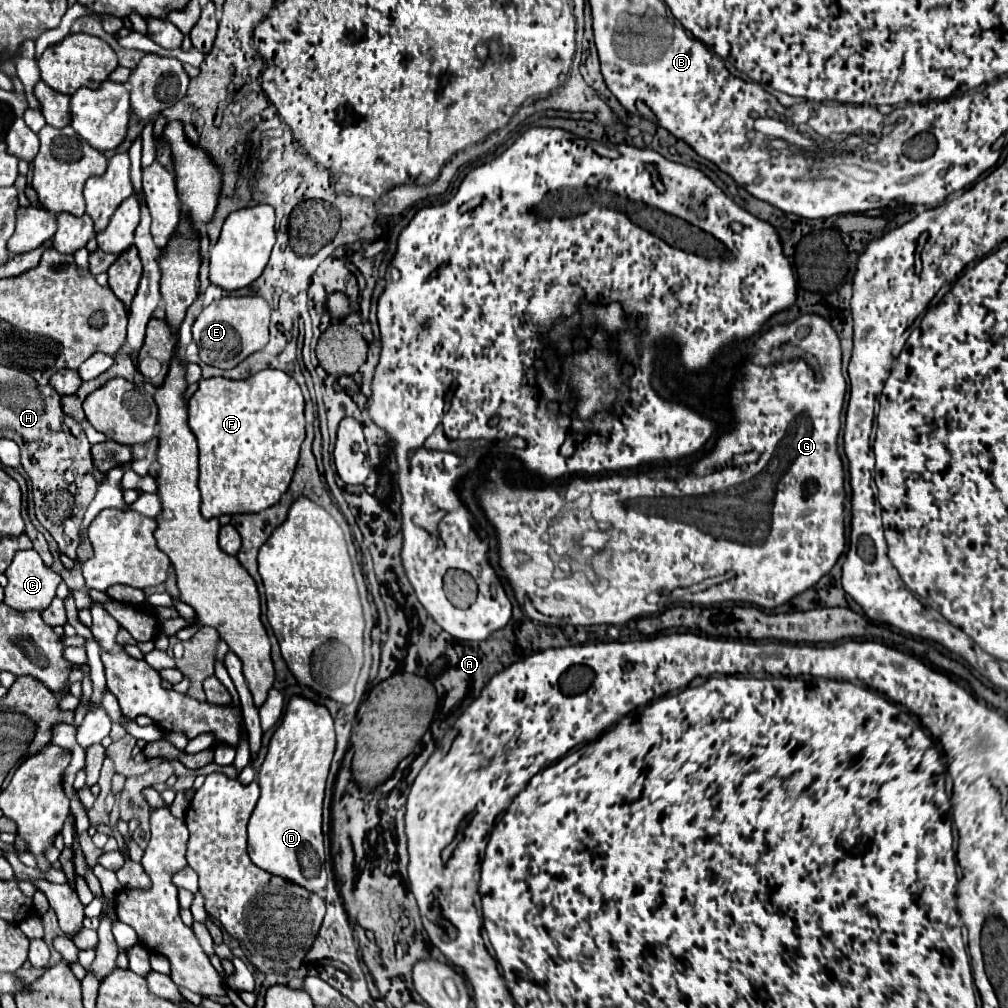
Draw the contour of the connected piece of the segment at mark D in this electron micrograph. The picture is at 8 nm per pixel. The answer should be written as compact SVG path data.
M291 696L287 702L283 722L275 730L267 756L261 764L257 782L261 786L261 798L251 814L249 820L249 856L251 860L271 872L279 874L291 882L297 882L311 892L321 892L327 884L325 872L325 850L323 850L323 834L321 834L321 810L323 810L323 796L325 796L325 780L329 774L329 766L335 752L335 730L333 718L329 710L309 698Z

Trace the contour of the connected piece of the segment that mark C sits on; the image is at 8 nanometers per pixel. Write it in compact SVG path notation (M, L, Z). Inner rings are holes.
M25 550L25 552L17 552L13 562L9 564L7 572L5 572L9 584L5 586L5 604L11 606L13 610L25 612L25 610L45 610L45 606L51 604L51 600L55 598L55 588L61 582L61 576L55 574L51 568L47 568L41 560L41 556L35 550Z

